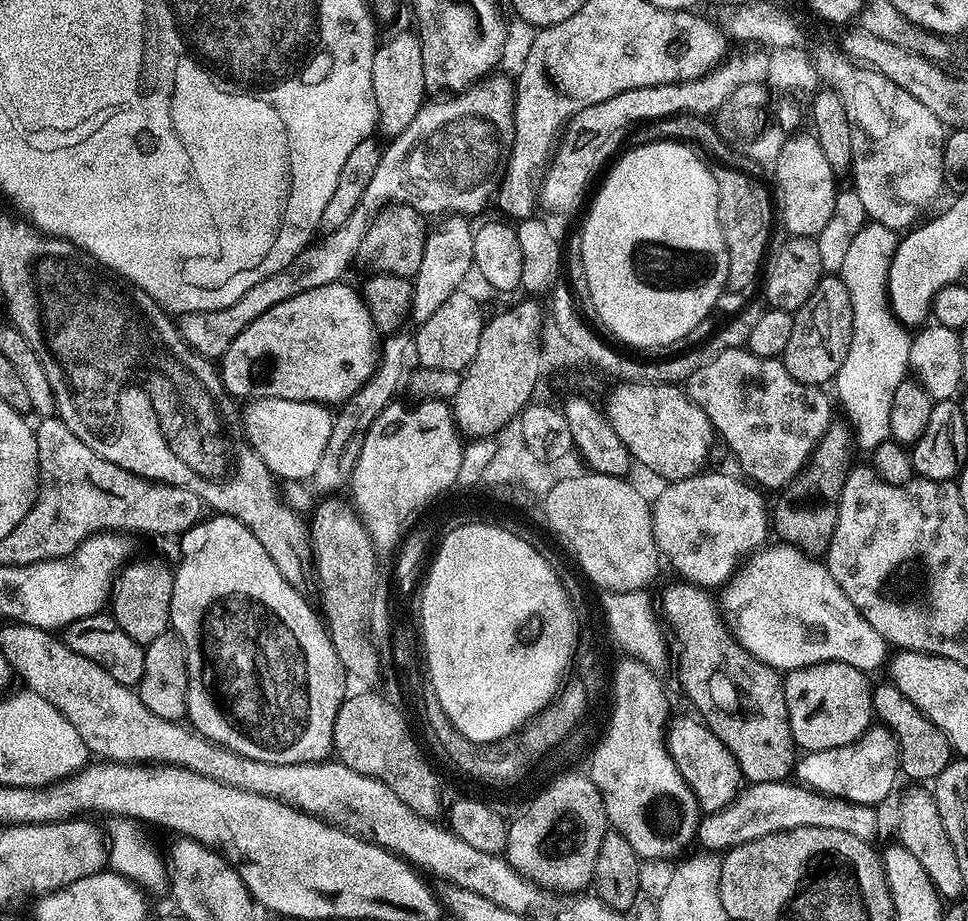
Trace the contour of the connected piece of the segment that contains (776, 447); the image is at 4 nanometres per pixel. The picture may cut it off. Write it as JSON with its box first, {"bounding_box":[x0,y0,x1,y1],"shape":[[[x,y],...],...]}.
{"bounding_box":[686,347,834,490],"shape":[[[747,347],[726,350],[718,354],[714,362],[706,362],[706,366],[694,370],[694,374],[690,374],[686,382],[686,391],[688,397],[704,411],[706,418],[710,418],[719,439],[721,436],[728,443],[729,450],[736,455],[741,468],[739,471],[764,490],[780,490],[792,483],[800,469],[808,463],[808,457],[816,448],[817,442],[824,437],[824,431],[834,418],[833,401],[830,396],[828,401],[823,387],[798,382],[792,377],[790,370],[786,370],[783,359],[755,356]]]}

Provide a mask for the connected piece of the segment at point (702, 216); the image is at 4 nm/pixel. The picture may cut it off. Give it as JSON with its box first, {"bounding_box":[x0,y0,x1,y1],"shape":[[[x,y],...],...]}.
{"bounding_box":[578,140,728,348],"shape":[[[658,140],[654,144],[638,144],[629,147],[629,152],[613,166],[608,172],[608,177],[604,180],[604,185],[596,192],[596,197],[592,200],[592,209],[588,212],[588,217],[584,220],[584,229],[578,233],[578,239],[580,245],[582,246],[582,266],[586,270],[586,286],[588,287],[588,300],[592,308],[596,311],[596,316],[598,319],[604,323],[604,328],[608,332],[613,332],[618,339],[624,344],[629,344],[632,348],[664,348],[667,344],[679,345],[684,341],[690,330],[694,330],[694,326],[697,326],[703,320],[709,319],[713,315],[718,298],[728,287],[728,251],[726,250],[726,242],[722,238],[722,229],[718,226],[718,182],[714,182],[714,174],[712,173],[712,168],[709,165],[704,165],[706,163],[705,157],[701,155],[697,149],[687,146],[685,144],[678,144],[675,140]]]}

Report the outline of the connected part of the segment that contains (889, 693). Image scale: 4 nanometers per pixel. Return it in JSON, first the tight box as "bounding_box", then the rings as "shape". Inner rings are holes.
{"bounding_box":[872,683,952,781],"shape":[[[877,683],[873,687],[872,711],[879,719],[881,716],[884,719],[881,721],[896,735],[900,747],[900,772],[908,775],[909,781],[935,781],[942,770],[946,770],[946,766],[952,763],[952,743],[946,738],[946,734],[942,734],[942,730],[938,730],[938,726],[934,726],[934,722],[930,722],[930,718],[924,716],[922,710],[918,710],[918,706],[914,706],[914,702],[910,702],[910,698],[906,698],[906,694],[902,694],[902,690],[898,690],[895,684]]]}

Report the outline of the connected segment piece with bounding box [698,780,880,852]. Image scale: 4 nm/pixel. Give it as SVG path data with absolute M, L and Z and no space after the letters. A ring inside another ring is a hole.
M771 780L761 784L748 784L740 795L727 804L722 810L709 812L701 819L698 829L698 840L705 849L720 852L750 842L754 838L762 838L766 834L794 830L802 826L822 826L826 830L842 830L846 834L854 834L854 838L875 841L876 831L880 828L880 820L876 817L877 809L870 804L855 804L837 796L828 796L825 792L816 792L813 788L805 788L799 782Z

